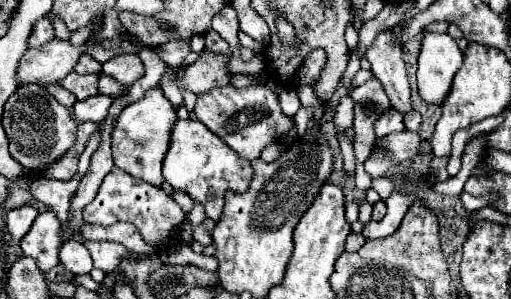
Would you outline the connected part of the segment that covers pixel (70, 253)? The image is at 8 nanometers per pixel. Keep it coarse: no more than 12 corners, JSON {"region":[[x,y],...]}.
{"region":[[82,242],[62,244],[60,262],[72,274],[88,274],[92,256]]}

